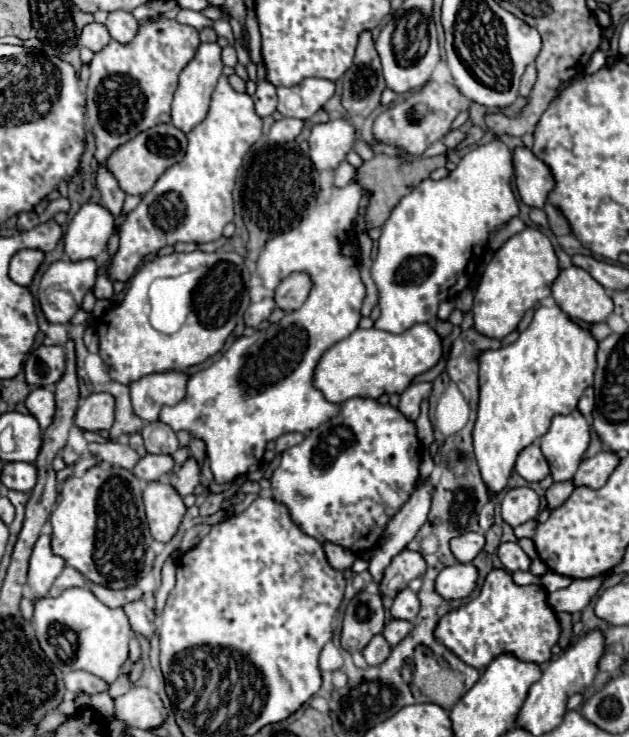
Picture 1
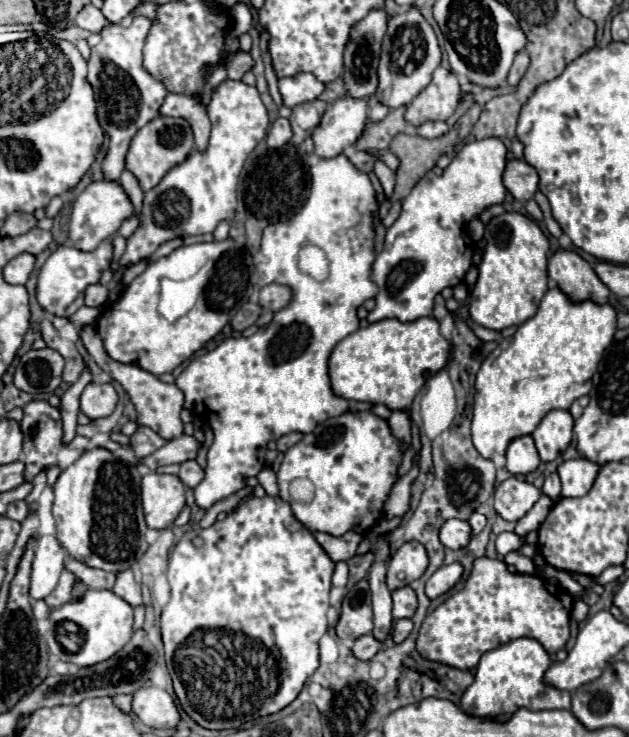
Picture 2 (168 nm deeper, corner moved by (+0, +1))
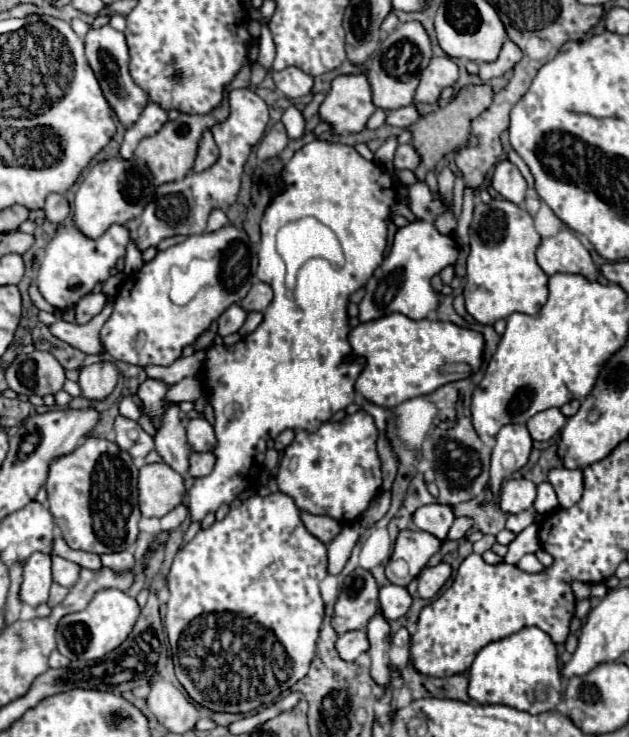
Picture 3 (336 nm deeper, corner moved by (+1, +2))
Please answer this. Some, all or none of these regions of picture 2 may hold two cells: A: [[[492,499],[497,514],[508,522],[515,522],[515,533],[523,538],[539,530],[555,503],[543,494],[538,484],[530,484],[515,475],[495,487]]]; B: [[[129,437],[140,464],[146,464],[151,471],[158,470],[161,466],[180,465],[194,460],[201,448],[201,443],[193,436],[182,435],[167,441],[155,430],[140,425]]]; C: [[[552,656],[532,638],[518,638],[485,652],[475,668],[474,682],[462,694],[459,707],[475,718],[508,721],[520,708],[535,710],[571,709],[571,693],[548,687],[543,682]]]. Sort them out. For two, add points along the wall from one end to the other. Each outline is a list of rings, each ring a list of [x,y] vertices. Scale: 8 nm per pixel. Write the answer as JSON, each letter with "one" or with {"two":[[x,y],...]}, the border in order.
{"A":{"two":[[542,492],[527,513],[515,522]]},"B":{"two":[[167,441],[151,453],[138,459]]},"C":"one"}

